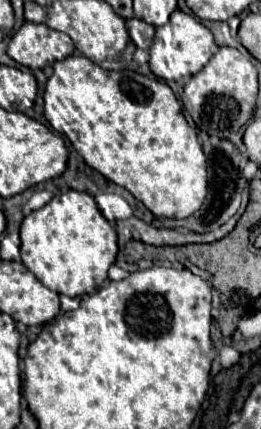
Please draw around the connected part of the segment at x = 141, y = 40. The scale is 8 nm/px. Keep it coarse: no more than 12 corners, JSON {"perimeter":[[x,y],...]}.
{"perimeter":[[127,19],[127,31],[139,49],[149,49],[155,27]]}

